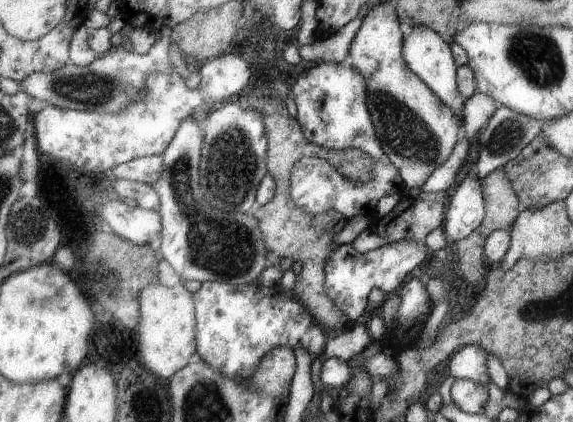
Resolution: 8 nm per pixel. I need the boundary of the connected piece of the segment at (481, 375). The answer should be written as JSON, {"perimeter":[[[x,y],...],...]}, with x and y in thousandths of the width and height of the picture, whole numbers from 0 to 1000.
{"perimeter":[[[815,818],[801,827],[787,855],[784,879],[794,898],[820,898],[836,912],[850,915],[855,889],[850,884],[850,836],[836,818]]]}

